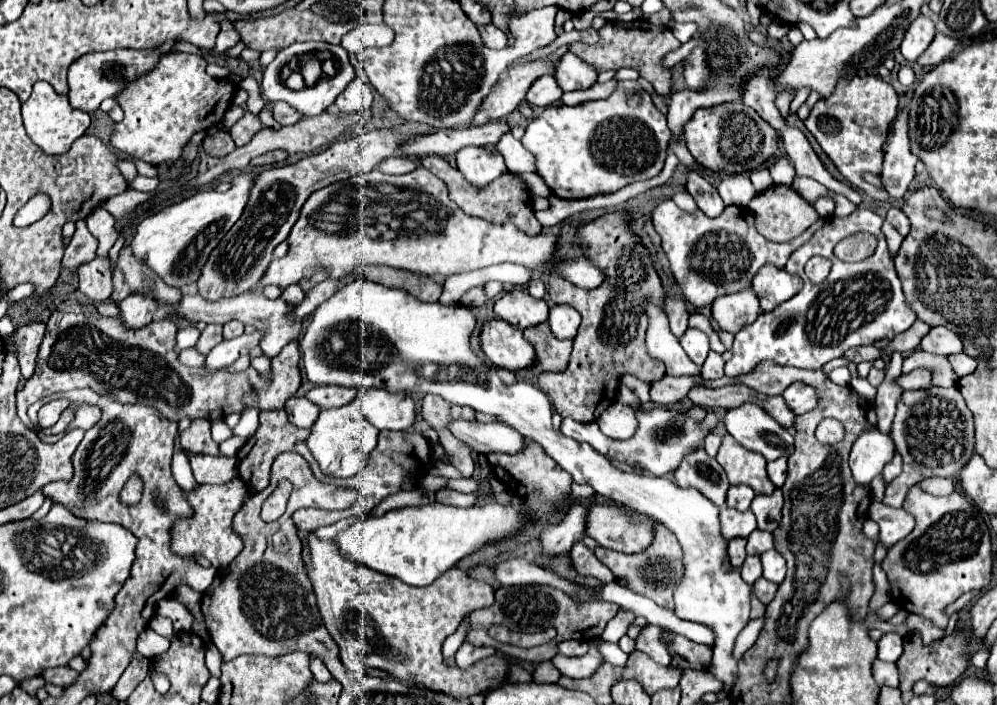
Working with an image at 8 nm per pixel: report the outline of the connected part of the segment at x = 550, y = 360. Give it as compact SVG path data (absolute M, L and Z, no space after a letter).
M540 323L534 327L528 327L524 331L526 341L534 345L536 351L536 363L528 369L522 369L516 373L518 379L532 379L538 377L544 371L564 371L572 353L572 341L556 339L548 327L548 323Z

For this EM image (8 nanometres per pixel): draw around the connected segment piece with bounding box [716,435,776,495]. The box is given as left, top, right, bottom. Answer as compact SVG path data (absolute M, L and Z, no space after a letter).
M724 435L716 459L724 467L730 485L744 483L762 495L770 495L776 489L766 473L766 459L754 451L740 447L734 437Z

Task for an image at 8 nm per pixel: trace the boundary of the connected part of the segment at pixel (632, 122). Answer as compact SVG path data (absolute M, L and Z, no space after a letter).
M620 81L618 89L600 101L586 101L574 107L546 107L538 117L534 117L522 137L526 151L534 153L536 173L544 179L550 191L560 199L586 199L598 193L614 193L628 183L646 181L662 171L666 149L670 141L670 129L666 125L666 115L652 103L650 95L640 89L636 81Z

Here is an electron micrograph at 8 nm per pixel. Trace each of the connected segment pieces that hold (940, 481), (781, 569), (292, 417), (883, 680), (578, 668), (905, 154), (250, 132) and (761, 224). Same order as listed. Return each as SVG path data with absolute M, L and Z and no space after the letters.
M930 477L930 479L922 479L918 483L918 487L922 491L932 493L932 495L948 495L954 491L956 483L954 479L946 479L942 477Z
M774 549L766 551L760 555L762 567L764 567L764 577L772 583L782 583L786 577L786 561L782 559L782 555L778 555Z
M292 397L284 405L288 413L288 421L296 427L312 427L314 421L318 419L320 407L310 403L306 397Z
M876 659L874 665L872 665L872 673L874 673L874 681L880 687L882 685L898 687L898 669L896 669L896 663L886 663L886 661Z
M600 639L596 641L590 641L588 643L588 653L582 655L582 657L564 657L564 655L556 655L552 659L552 663L560 669L562 675L568 675L573 679L583 679L590 677L598 665L604 663L602 659L602 653L600 653Z
M906 111L898 115L884 151L882 181L892 199L902 199L906 195L908 185L914 179L914 165L918 161L918 157L910 153L906 117Z
M246 111L244 117L238 119L238 121L230 127L230 135L232 135L234 143L236 143L238 147L242 147L242 145L246 145L246 143L248 143L260 129L262 129L260 119Z
M772 185L770 189L758 193L758 195L750 201L748 209L750 209L750 211L754 213L754 217L756 217L756 227L758 227L758 231L760 231L766 239L776 241L776 243L784 243L784 241L790 241L790 239L802 235L802 233L820 217L820 215L816 213L816 209L814 209L808 201L804 201L792 187L784 187L784 185Z

